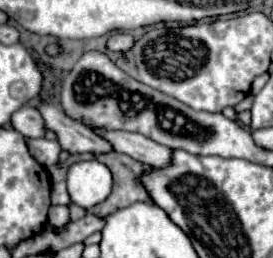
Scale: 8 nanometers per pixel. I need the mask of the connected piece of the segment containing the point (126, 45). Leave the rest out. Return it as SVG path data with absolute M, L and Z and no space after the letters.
M115 33L107 41L107 47L111 51L129 51L133 45L135 45L135 39L129 33Z

